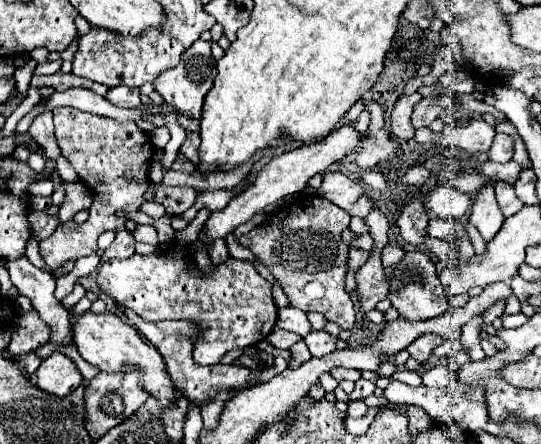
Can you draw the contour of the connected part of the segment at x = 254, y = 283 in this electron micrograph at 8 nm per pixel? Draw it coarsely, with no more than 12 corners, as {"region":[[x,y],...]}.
{"region":[[187,247],[107,261],[97,285],[145,321],[203,325],[195,363],[275,327],[271,283],[229,257],[195,277]]}

